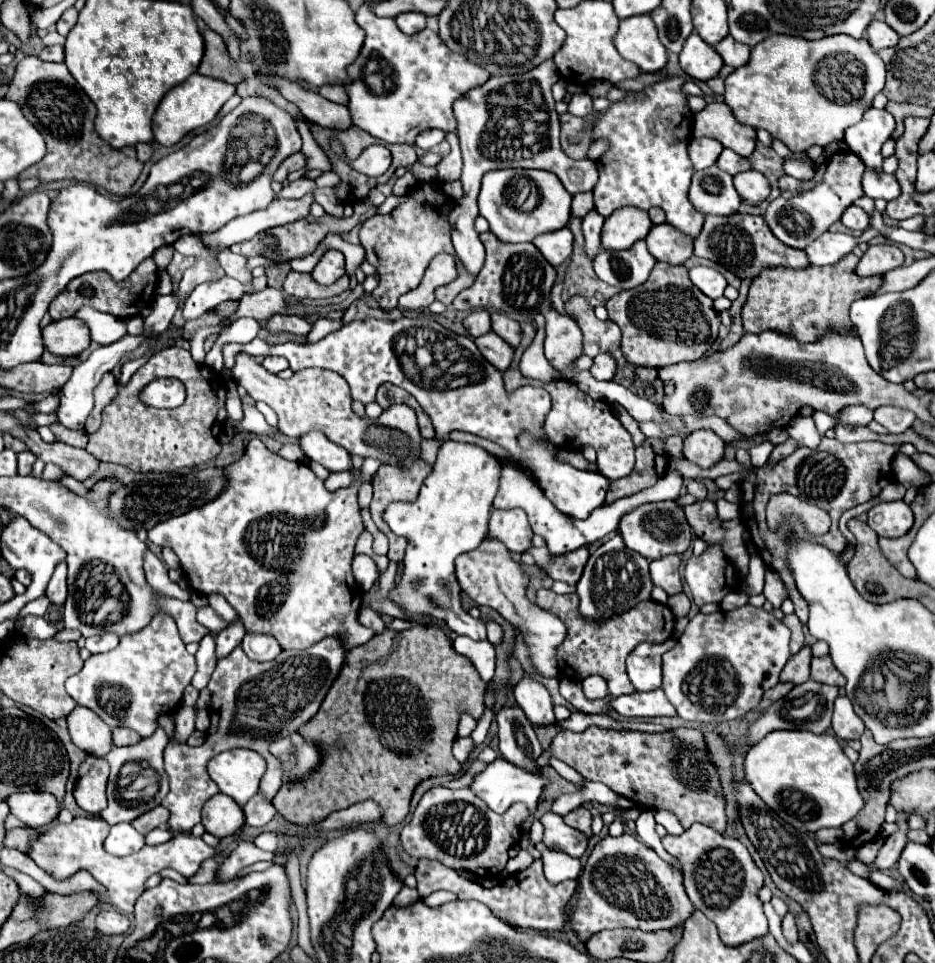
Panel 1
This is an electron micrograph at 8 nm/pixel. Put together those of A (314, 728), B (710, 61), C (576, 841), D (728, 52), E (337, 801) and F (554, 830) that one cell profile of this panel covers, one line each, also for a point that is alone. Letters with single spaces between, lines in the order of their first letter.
A E
B
C F
D

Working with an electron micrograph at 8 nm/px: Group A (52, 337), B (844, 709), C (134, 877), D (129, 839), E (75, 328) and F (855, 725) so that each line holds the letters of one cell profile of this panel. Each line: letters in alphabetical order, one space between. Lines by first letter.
A E
B F
C
D

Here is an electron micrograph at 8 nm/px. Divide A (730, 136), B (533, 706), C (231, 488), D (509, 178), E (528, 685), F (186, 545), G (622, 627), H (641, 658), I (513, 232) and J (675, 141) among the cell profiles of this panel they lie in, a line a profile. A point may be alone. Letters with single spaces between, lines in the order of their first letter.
A
B E
C F
D I
G
H
J

